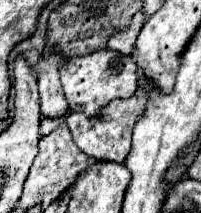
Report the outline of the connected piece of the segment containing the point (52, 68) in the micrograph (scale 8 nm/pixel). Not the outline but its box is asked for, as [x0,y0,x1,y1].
[35,53,69,119]

